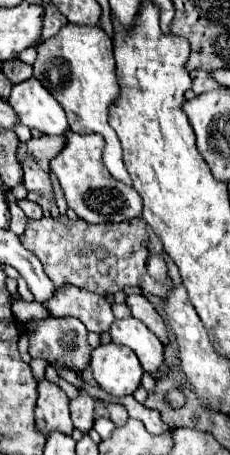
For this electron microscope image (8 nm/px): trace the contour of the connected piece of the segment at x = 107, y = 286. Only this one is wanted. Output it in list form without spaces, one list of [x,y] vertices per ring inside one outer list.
[[[46,216],[40,220],[28,220],[26,230],[20,236],[24,248],[28,248],[42,262],[44,272],[56,288],[72,284],[94,294],[116,294],[126,286],[138,286],[144,292],[166,298],[172,290],[170,284],[156,282],[148,270],[148,234],[146,224],[140,218],[126,222],[106,222],[106,224],[88,224],[82,218],[70,220],[66,216]]]

